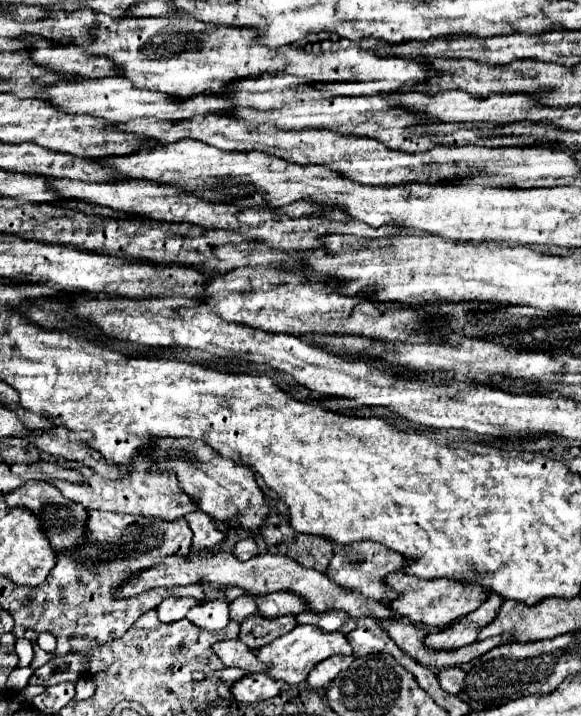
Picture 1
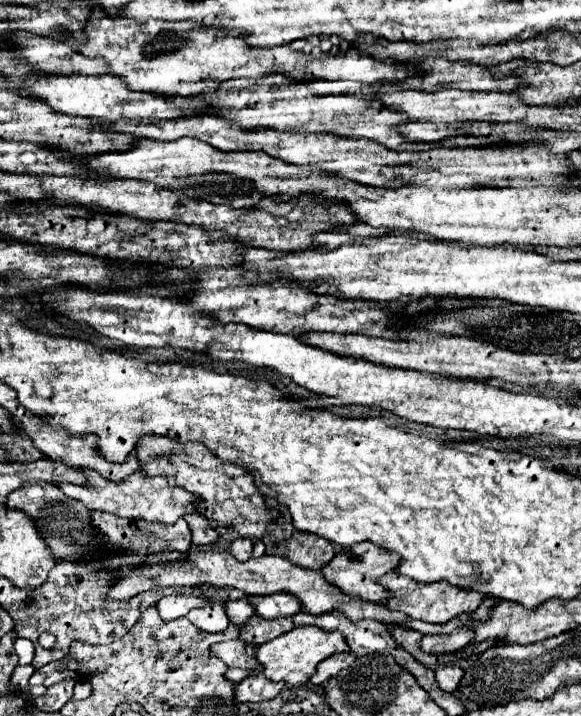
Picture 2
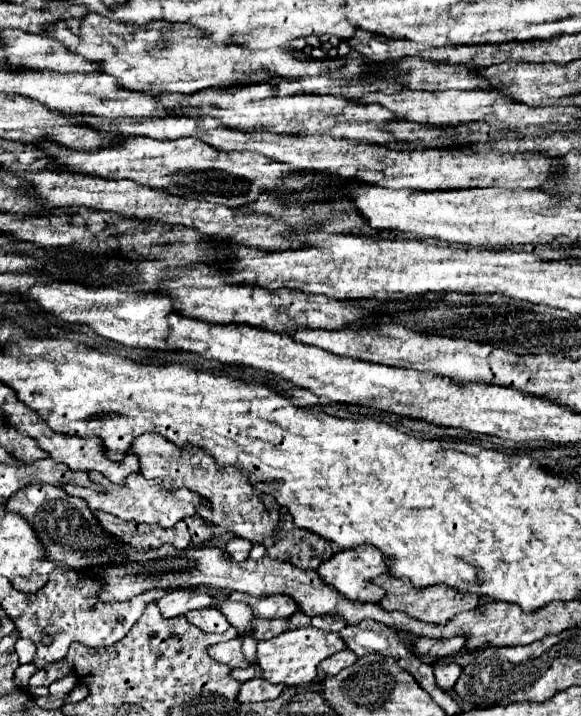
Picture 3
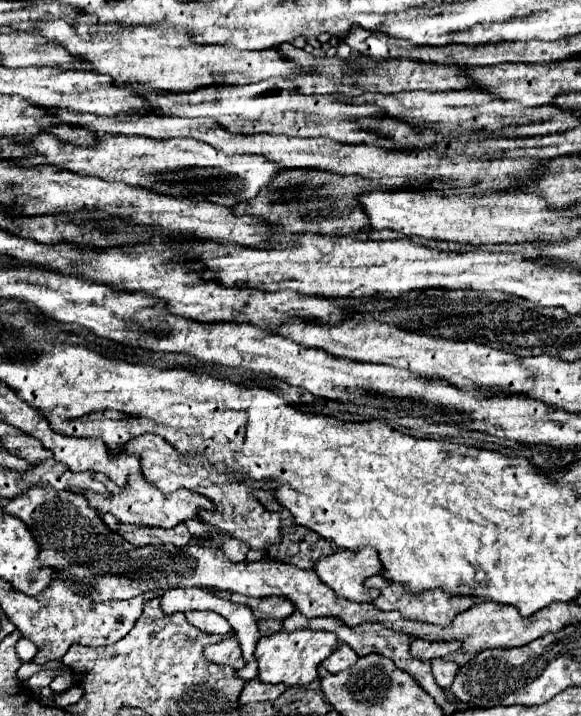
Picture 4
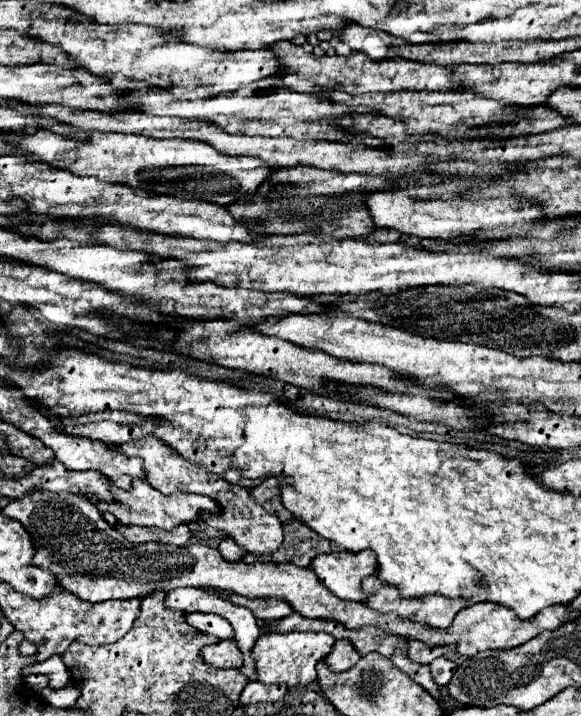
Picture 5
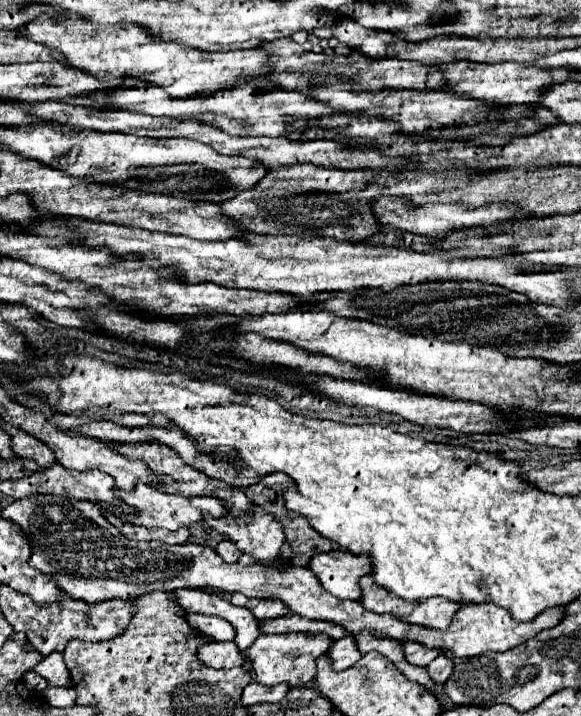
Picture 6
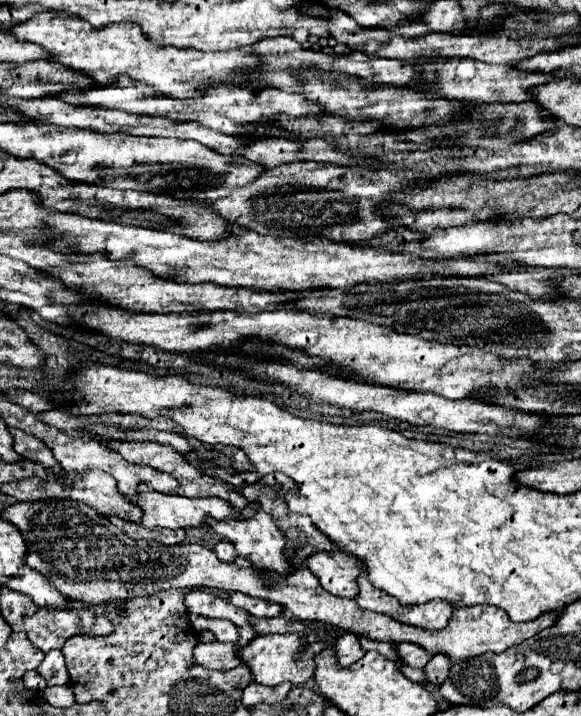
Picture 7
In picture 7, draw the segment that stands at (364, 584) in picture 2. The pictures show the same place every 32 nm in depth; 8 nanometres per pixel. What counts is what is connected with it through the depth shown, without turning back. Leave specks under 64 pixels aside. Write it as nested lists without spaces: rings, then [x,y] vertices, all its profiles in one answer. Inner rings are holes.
[[[316,552],[316,556],[304,560],[304,566],[310,568],[320,578],[320,584],[334,596],[354,598],[358,594],[356,578],[362,572],[362,566],[346,552]]]

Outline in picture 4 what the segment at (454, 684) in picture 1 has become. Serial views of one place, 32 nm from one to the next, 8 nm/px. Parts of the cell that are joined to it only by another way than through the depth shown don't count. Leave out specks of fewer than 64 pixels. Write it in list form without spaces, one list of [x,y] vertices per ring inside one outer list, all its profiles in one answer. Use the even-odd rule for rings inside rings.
[[[444,658],[432,660],[432,674],[434,674],[436,684],[440,688],[450,688],[456,672],[458,672],[458,664],[456,662],[450,662],[450,660],[444,660]]]

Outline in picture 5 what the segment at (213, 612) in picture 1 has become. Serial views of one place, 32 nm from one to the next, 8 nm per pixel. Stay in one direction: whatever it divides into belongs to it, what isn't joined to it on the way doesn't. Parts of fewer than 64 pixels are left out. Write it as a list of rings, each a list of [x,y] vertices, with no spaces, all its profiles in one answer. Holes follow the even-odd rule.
[[[192,612],[188,614],[188,624],[192,624],[196,630],[216,636],[218,640],[228,640],[234,638],[234,628],[230,626],[228,620],[214,616],[214,614],[204,614],[204,612]]]

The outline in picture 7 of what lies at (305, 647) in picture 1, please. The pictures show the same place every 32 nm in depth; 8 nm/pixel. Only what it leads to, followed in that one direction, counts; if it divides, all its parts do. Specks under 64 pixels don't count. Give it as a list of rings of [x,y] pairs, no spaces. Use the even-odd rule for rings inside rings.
[[[268,634],[268,636],[252,638],[250,644],[238,648],[236,656],[240,656],[240,662],[250,668],[252,680],[256,680],[258,684],[276,686],[276,684],[288,680],[294,686],[298,686],[298,684],[304,684],[312,678],[312,674],[314,674],[314,654],[318,654],[322,648],[324,648],[322,642],[314,642],[306,648],[304,642],[300,640],[300,634]],[[298,650],[304,650],[304,656],[300,660],[292,660],[292,654],[298,652]]]

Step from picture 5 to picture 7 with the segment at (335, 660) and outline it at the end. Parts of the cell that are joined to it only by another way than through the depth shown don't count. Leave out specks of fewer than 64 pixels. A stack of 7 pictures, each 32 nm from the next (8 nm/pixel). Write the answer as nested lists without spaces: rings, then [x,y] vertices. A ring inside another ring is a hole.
[[[342,632],[336,640],[336,658],[340,666],[350,666],[356,660],[364,656],[364,650],[360,648],[360,638],[352,632]]]

